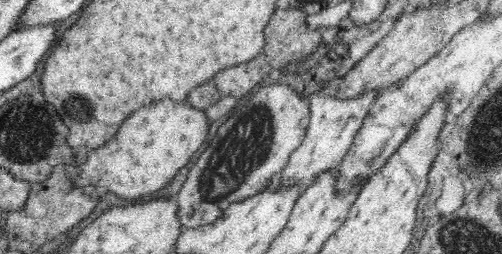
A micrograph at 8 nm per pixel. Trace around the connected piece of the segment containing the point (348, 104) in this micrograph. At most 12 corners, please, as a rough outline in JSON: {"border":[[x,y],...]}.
{"border":[[310,97],[310,123],[278,175],[305,190],[338,170],[378,97]]}

